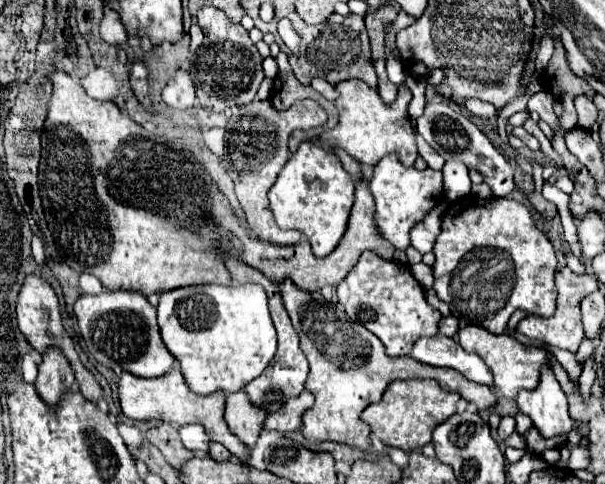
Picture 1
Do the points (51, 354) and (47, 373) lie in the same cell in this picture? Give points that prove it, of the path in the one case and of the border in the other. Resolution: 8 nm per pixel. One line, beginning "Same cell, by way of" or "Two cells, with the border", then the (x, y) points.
Same cell, by way of (48, 364)

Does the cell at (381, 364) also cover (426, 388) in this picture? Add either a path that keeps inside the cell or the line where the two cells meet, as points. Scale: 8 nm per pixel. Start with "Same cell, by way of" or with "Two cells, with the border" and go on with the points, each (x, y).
Two cells, with the border (372, 434), (368, 423), (362, 421), (361, 414), (372, 403), (380, 402), (388, 385), (394, 381), (436, 379), (444, 391), (456, 392), (461, 398)

